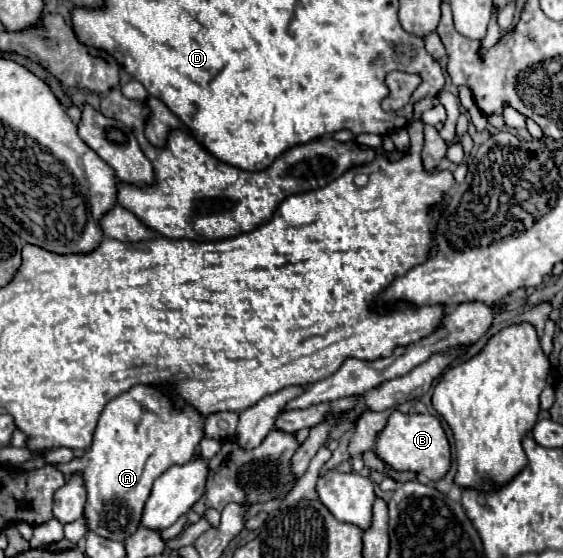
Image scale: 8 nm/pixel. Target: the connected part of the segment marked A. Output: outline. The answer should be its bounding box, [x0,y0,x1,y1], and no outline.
[56,384,204,542]

